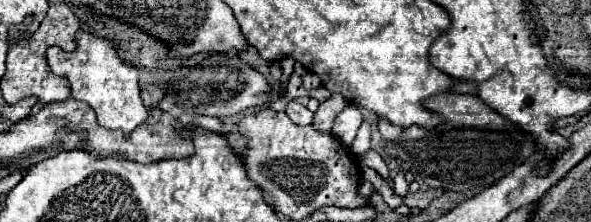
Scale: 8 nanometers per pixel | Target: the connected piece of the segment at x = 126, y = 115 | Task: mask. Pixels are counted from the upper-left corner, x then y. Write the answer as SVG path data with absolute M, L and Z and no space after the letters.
M78 32L76 50L62 52L60 48L50 48L46 54L48 66L60 78L66 78L72 90L72 98L86 102L96 112L96 122L102 128L122 130L130 136L136 126L148 118L148 110L142 104L138 88L138 70L120 60L116 48L104 40L86 32Z

